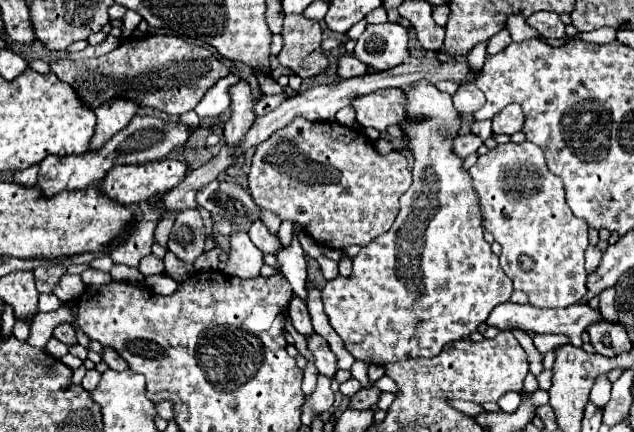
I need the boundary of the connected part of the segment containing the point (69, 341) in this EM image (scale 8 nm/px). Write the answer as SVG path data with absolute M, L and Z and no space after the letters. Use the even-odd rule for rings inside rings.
M59 324L59 326L55 328L53 336L55 336L57 340L65 342L67 346L73 346L73 344L77 344L77 336L75 336L73 328L69 328L69 324Z

